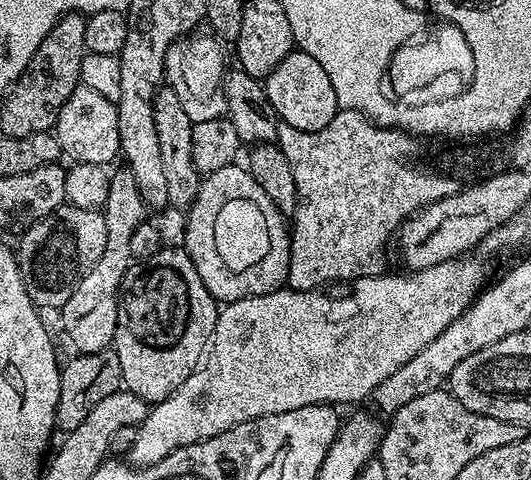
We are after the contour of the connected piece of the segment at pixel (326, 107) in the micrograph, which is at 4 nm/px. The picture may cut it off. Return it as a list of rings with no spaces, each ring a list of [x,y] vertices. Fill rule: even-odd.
[[[293,51],[273,67],[273,71],[265,78],[265,88],[269,103],[273,103],[275,113],[279,116],[280,122],[284,125],[292,125],[301,131],[321,131],[321,127],[326,127],[329,119],[339,112],[337,103],[337,91],[333,91],[333,82],[329,80],[329,75],[325,75],[325,67],[313,59],[313,55],[302,51]]]

